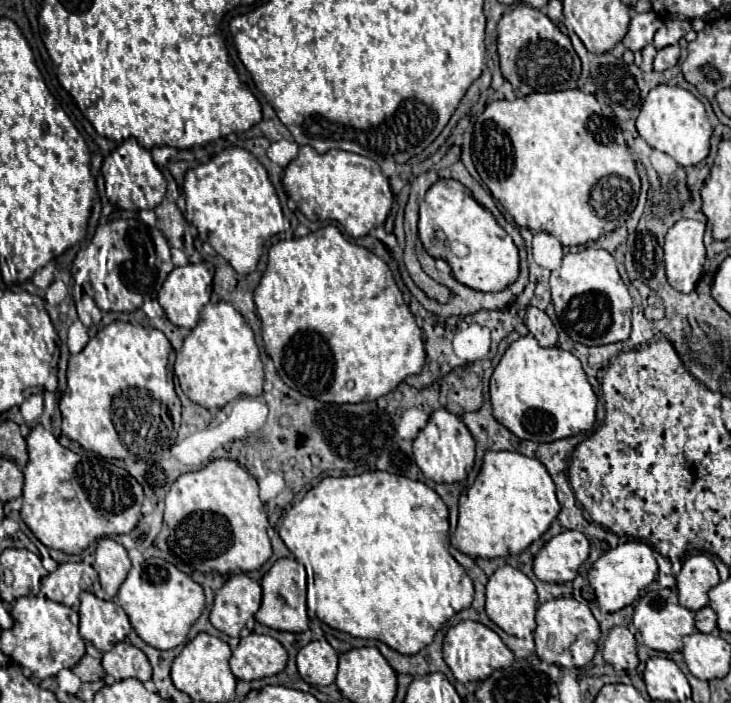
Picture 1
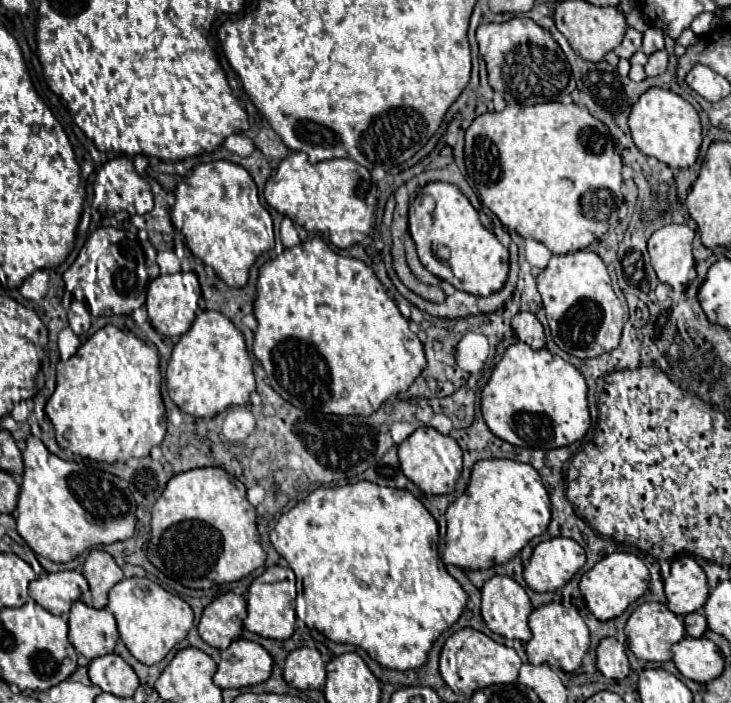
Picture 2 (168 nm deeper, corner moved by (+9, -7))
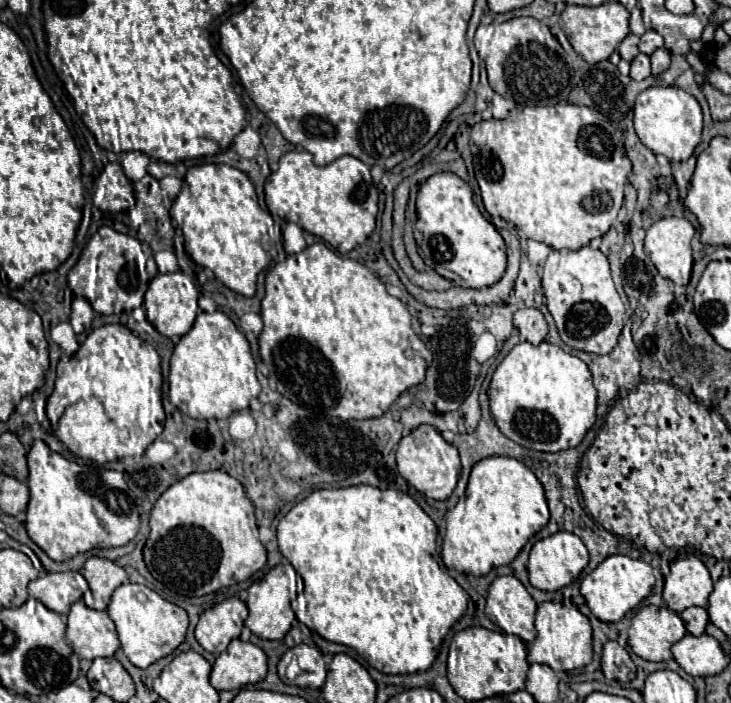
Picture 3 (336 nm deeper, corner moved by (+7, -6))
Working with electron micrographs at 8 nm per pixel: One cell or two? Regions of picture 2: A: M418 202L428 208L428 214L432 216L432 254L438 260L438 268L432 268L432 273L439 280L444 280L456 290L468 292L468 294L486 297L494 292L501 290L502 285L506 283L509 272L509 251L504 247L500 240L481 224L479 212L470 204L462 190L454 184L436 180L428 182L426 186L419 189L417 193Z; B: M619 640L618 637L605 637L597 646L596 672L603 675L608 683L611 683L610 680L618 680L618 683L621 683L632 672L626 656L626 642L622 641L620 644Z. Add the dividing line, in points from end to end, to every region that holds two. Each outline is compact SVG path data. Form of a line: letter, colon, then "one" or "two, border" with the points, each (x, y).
A: one
B: one

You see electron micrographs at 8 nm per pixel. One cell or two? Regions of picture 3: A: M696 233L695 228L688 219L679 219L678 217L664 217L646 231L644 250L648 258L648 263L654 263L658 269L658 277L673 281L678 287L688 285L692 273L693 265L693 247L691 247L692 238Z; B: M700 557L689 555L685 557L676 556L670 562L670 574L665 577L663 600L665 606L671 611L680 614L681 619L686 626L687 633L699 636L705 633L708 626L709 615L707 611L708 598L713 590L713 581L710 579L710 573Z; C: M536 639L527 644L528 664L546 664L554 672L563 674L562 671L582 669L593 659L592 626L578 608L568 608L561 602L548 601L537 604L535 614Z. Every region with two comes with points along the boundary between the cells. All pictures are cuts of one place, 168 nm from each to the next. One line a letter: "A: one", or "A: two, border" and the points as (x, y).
A: one
B: two, border (706, 608), (703, 606), (688, 606), (679, 613)
C: one

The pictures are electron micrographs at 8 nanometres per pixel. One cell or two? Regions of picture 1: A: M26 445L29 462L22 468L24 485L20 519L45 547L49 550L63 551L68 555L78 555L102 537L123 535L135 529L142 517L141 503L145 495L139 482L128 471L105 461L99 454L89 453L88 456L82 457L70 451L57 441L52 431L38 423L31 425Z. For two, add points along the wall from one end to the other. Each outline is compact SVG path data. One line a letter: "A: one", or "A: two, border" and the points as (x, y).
A: one

